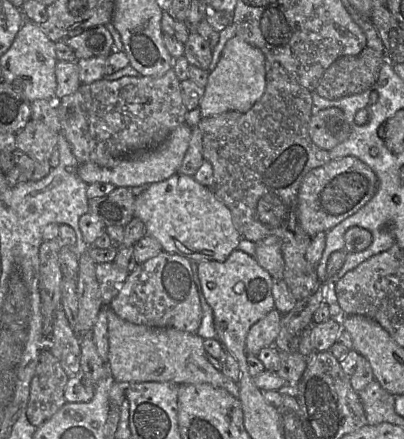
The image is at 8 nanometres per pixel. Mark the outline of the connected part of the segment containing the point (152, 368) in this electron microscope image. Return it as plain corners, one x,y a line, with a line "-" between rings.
107,307
108,361
107,368
114,381
121,383
174,382
181,384
208,383
223,388
239,398
239,386
218,371
206,358
204,339
172,327
137,325
121,319

